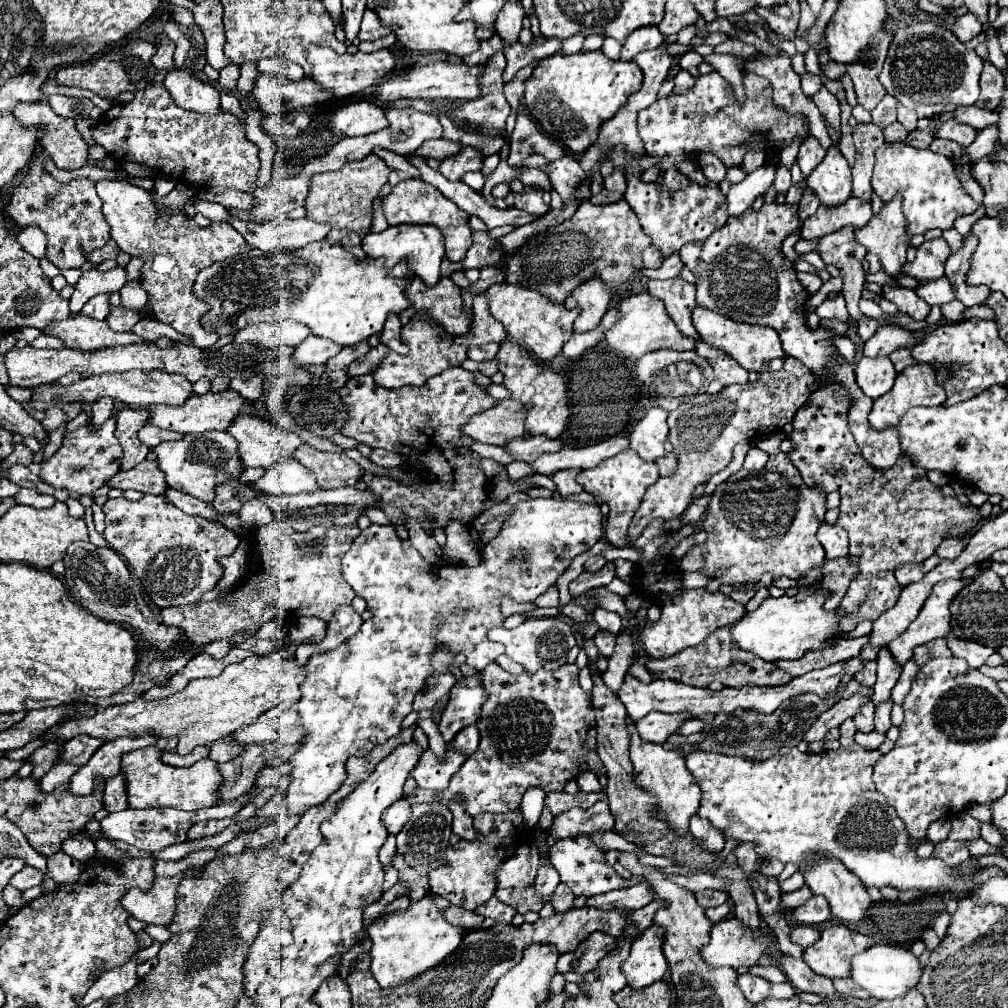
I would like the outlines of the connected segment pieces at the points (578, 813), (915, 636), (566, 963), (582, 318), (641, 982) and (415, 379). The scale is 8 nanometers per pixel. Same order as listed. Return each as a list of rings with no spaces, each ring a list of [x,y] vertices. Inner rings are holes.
[[[598,801],[590,809],[574,807],[566,813],[556,815],[548,833],[556,839],[562,839],[574,835],[592,835],[596,831],[612,831],[612,829],[614,829],[614,817],[610,815],[608,803]]]
[[[948,579],[948,581],[934,585],[932,595],[926,599],[918,617],[906,627],[906,631],[900,637],[896,637],[888,645],[892,657],[898,665],[904,665],[912,657],[914,647],[924,645],[938,637],[946,637],[950,633],[948,605],[950,605],[952,597],[972,581],[974,579]]]
[[[592,933],[590,937],[586,937],[578,945],[576,951],[560,955],[560,959],[558,959],[558,973],[568,973],[568,971],[588,973],[616,945],[618,945],[618,939],[614,939],[612,935],[608,935],[608,933]]]
[[[592,279],[586,285],[580,285],[566,299],[566,303],[574,303],[580,309],[572,333],[588,333],[600,325],[604,313],[608,311],[610,291],[606,285],[602,285],[600,279]]]
[[[654,925],[648,927],[630,947],[628,959],[622,963],[622,973],[626,975],[628,987],[642,989],[664,977],[668,971],[668,961],[662,953],[662,931]]]
[[[420,317],[412,319],[408,325],[406,325],[406,337],[404,337],[404,343],[410,347],[410,353],[408,355],[398,355],[398,353],[388,353],[380,365],[376,367],[376,371],[372,373],[376,385],[380,387],[386,387],[386,389],[398,389],[398,387],[404,387],[404,385],[416,385],[416,387],[422,387],[426,385],[426,381],[450,367],[458,367],[462,365],[462,361],[466,359],[466,351],[468,347],[466,345],[456,345],[452,335],[448,335],[442,327],[438,327],[438,337],[434,337],[432,333],[432,327]]]

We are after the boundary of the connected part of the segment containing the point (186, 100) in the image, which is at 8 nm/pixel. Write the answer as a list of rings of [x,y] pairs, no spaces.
[[[184,69],[170,71],[164,79],[164,87],[182,109],[190,109],[204,115],[214,115],[220,111],[218,89],[206,81],[200,81]]]

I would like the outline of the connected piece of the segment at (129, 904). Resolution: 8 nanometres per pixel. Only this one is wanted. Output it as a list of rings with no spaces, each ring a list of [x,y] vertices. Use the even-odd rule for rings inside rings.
[[[184,875],[178,877],[158,877],[154,881],[152,889],[128,889],[128,893],[122,897],[122,907],[132,913],[132,917],[144,921],[144,923],[156,923],[156,925],[168,925],[174,915],[174,899],[176,899],[176,887]]]

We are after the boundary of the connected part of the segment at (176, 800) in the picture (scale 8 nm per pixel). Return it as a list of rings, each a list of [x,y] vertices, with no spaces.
[[[146,747],[122,757],[120,767],[126,773],[126,795],[128,807],[150,809],[150,807],[176,807],[176,809],[200,809],[216,805],[218,787],[222,777],[212,759],[202,759],[192,767],[172,767],[160,761],[160,747]]]

